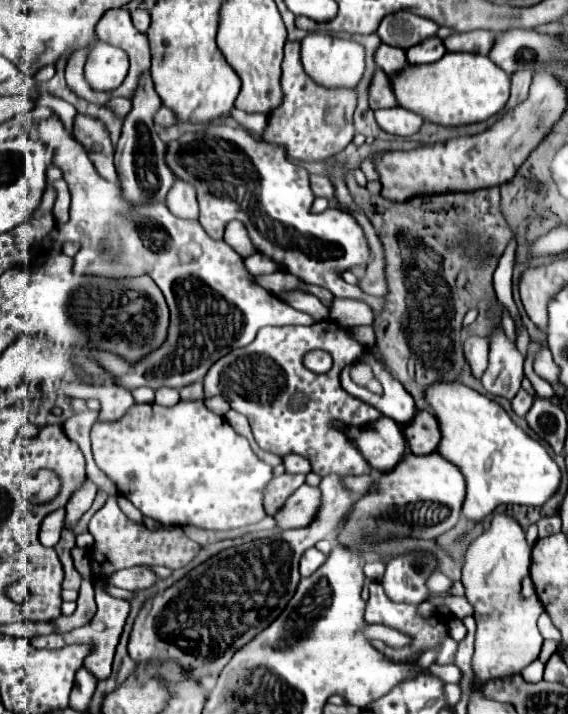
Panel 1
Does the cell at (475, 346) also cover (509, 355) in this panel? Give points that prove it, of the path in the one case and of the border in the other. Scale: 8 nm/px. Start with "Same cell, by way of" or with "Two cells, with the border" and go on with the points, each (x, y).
Two cells, with the border (480, 379), (483, 377), (485, 370), (488, 368), (488, 351), (490, 348), (489, 337)

